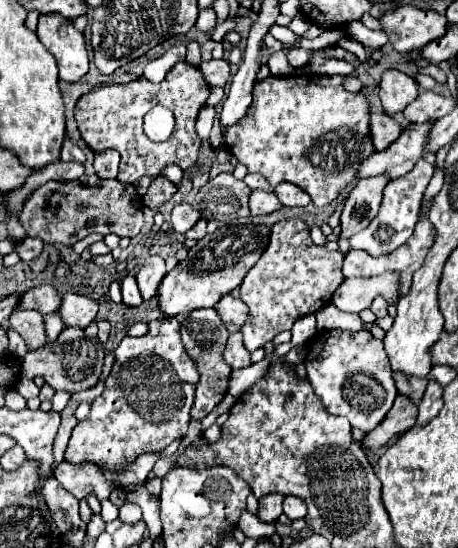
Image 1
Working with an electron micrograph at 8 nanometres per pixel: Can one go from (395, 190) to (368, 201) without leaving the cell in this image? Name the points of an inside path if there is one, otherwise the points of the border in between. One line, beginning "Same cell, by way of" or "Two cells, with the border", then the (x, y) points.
Two cells, with the border (352, 249), (349, 242), (351, 236), (364, 230), (378, 214), (383, 199), (383, 190), (387, 182), (390, 182), (390, 179)

